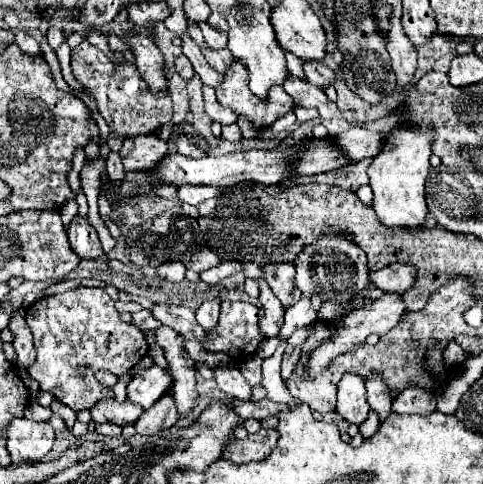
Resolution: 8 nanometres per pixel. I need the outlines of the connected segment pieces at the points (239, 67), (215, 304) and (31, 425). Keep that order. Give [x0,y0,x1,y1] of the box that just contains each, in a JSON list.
[[216,60,294,130],[196,300,220,332],[8,418,54,462]]

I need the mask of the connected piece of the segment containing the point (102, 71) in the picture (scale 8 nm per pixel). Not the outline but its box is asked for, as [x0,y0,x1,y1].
[72,40,172,138]

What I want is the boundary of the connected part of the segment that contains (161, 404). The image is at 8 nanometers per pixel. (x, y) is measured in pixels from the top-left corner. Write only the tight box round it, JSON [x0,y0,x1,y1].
[136,390,178,436]

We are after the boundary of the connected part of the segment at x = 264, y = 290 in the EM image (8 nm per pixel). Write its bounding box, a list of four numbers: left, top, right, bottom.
[258,276,284,338]

